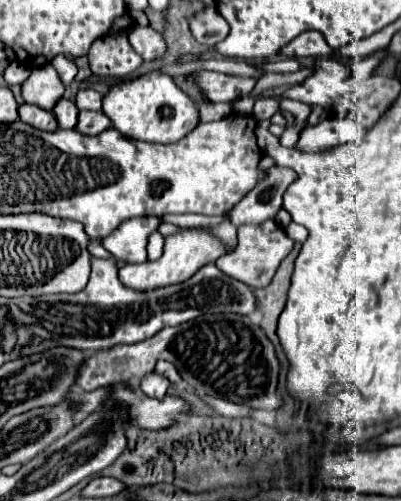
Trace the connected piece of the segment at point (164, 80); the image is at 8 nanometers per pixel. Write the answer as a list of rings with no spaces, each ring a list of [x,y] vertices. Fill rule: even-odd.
[[[151,71],[131,83],[115,85],[103,99],[103,113],[109,115],[113,127],[125,137],[151,143],[177,143],[199,125],[197,105],[175,85],[173,77]]]

